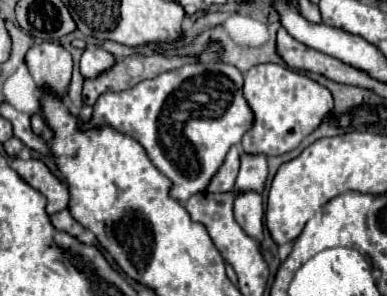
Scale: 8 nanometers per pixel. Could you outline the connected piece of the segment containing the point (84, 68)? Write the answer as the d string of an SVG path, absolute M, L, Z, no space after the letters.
M97 46L85 48L83 56L81 56L81 74L83 78L95 78L99 76L103 70L107 70L113 64L113 56Z

